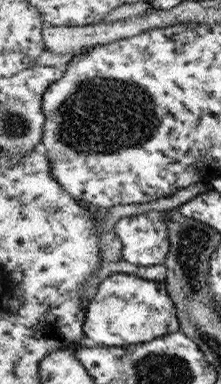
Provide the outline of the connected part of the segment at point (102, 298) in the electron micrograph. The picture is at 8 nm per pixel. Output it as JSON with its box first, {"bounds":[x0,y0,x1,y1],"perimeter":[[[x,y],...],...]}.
{"bounds":[86,273,182,346],"perimeter":[[[115,273],[103,282],[97,298],[89,304],[86,322],[86,336],[96,346],[142,345],[182,331],[178,306],[171,296],[168,283],[129,273]]]}

